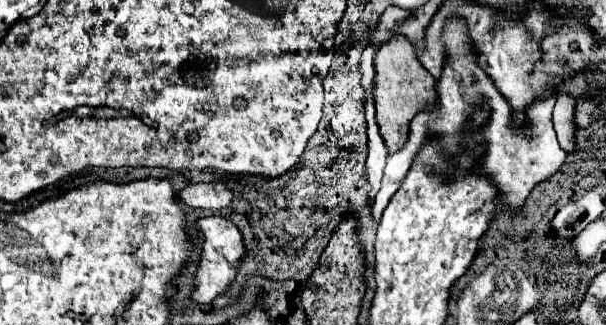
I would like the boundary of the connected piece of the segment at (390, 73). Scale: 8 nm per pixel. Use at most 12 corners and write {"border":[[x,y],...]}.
{"border":[[402,34],[374,54],[380,134],[396,152],[436,100],[434,78]]}

